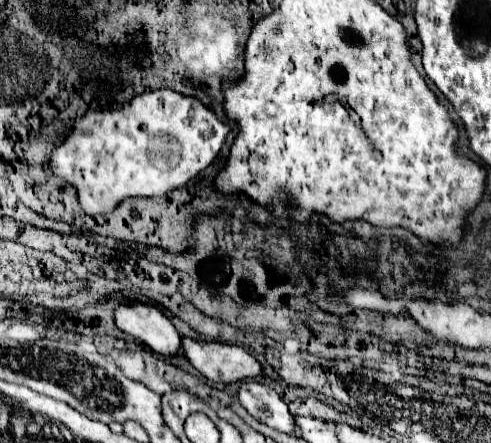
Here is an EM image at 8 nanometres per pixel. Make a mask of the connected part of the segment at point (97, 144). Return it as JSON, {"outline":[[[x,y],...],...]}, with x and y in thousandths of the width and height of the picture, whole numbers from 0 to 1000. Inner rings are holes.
{"outline":[[[332,196],[277,217],[265,235],[200,239],[196,253],[175,257],[110,339],[102,379],[122,402],[151,415],[175,483],[212,483],[232,474],[232,465],[261,442],[334,442],[342,429],[375,420],[436,366],[460,325],[464,302],[468,284],[452,280],[407,226]],[[289,289],[322,289],[322,298],[289,298]]]}

